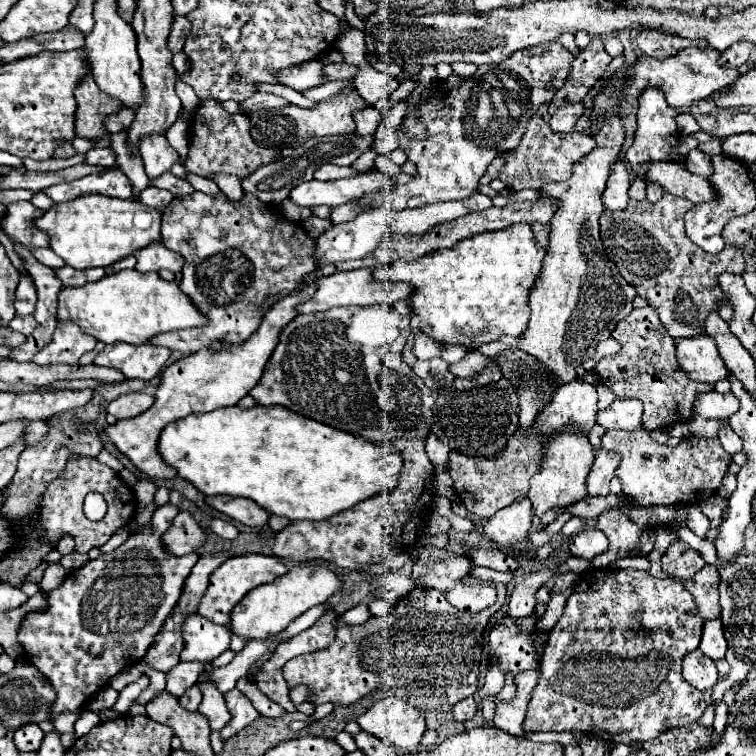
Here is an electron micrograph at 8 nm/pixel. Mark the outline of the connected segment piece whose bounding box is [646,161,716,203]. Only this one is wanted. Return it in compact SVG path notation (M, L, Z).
M652 161L652 165L648 165L646 169L646 179L658 183L664 191L672 193L674 197L684 197L692 203L716 199L712 185L704 177L688 173L688 169L680 163Z

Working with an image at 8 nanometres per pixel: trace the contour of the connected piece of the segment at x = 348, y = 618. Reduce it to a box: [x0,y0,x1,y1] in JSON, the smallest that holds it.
[340,605,370,625]

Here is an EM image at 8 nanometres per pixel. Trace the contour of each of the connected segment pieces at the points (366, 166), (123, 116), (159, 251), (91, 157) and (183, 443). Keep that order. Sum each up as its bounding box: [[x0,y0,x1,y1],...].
[[352,147,377,172],[104,107,134,133],[136,243,184,273],[86,147,116,165],[158,405,404,521]]

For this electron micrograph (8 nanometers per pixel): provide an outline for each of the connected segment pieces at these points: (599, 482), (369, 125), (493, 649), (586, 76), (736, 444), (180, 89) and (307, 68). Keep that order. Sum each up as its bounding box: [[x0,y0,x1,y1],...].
[[588,451,620,497],[354,107,382,135],[490,617,540,675],[554,37,612,107],[718,423,742,455],[176,81,200,111],[276,59,324,91]]

